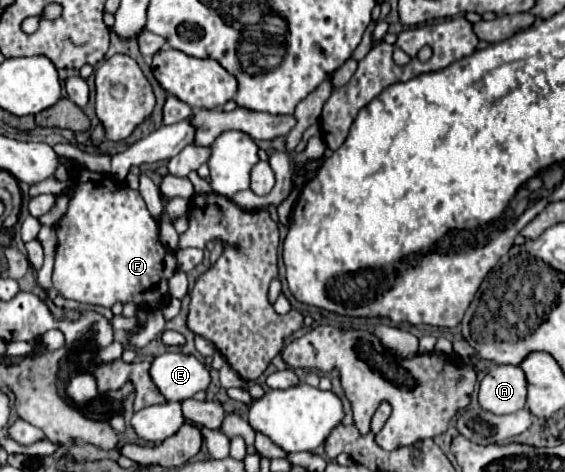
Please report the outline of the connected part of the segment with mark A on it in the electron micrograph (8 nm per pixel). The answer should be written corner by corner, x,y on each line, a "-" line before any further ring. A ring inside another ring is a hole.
495,365
479,385
479,405
495,415
515,413
527,403
527,379
515,365

